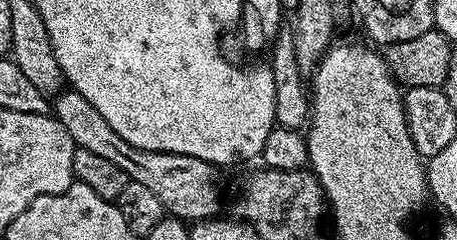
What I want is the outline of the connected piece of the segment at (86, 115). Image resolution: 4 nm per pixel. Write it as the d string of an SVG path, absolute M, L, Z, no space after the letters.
M72 89L62 90L52 100L51 111L63 125L63 129L71 133L74 148L88 149L90 153L96 153L98 157L104 157L106 161L119 165L119 169L123 169L123 173L129 180L144 185L146 189L151 189L151 193L159 197L159 201L172 218L182 221L200 221L222 214L221 191L217 188L216 173L218 172L214 164L203 161L199 157L135 149L135 145L127 145L127 141L123 141L123 137L119 137L119 133L115 133L111 125L107 125L106 119L95 109L95 105L91 105L91 101L83 97L83 93Z

